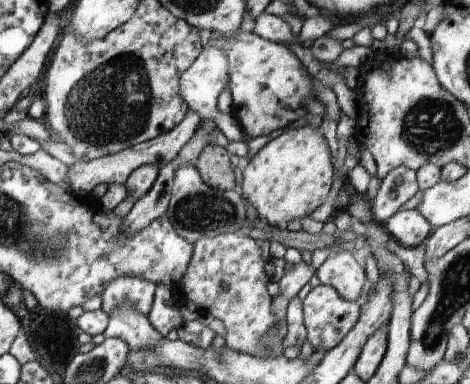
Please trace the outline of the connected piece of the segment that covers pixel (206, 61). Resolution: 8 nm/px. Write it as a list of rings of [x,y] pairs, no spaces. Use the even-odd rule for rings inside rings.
[[[207,44],[202,48],[195,62],[180,76],[179,92],[186,103],[186,107],[195,113],[201,120],[209,119],[218,127],[219,131],[229,141],[248,142],[249,138],[242,130],[241,124],[232,114],[223,114],[217,108],[217,97],[223,88],[228,85],[228,60],[222,50]]]

